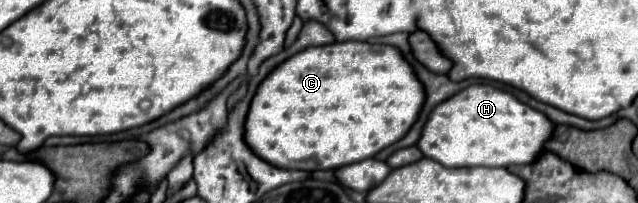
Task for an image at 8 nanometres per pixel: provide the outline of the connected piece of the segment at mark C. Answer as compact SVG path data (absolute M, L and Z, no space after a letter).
M335 42L335 44L327 44L327 46L317 46L317 48L307 48L295 56L291 56L289 60L285 60L283 64L279 64L257 88L257 94L251 102L249 108L249 118L247 118L247 126L245 126L245 138L249 138L249 146L253 146L253 150L257 150L257 154L261 154L261 158L265 158L265 162L273 162L273 166L289 166L295 170L307 170L307 172L315 172L315 170L337 170L341 166L353 164L353 162L361 162L367 160L371 156L375 156L377 152L381 152L383 148L395 144L397 140L401 140L411 126L417 122L419 112L425 104L425 88L419 82L413 66L403 58L403 54L399 52L399 48L395 46L387 46L381 44L369 44L369 42Z

